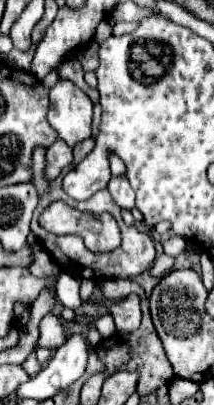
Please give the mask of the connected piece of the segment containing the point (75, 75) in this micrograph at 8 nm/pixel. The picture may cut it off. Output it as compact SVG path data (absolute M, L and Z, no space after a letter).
M77 59L64 60L59 64L59 78L73 81L91 98L93 103L99 102L100 96L97 89L91 88L84 79L85 72Z

